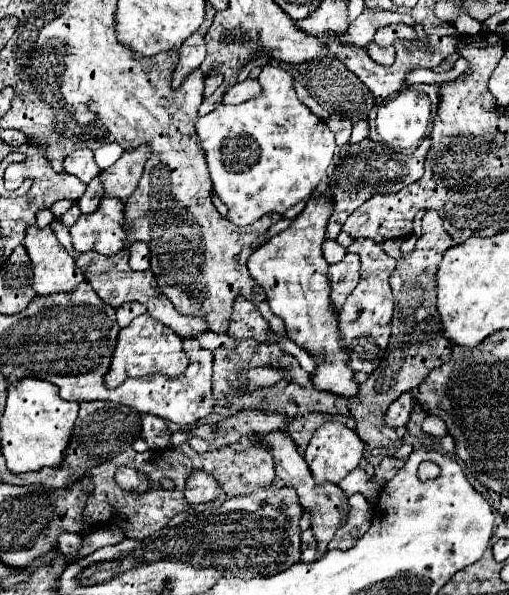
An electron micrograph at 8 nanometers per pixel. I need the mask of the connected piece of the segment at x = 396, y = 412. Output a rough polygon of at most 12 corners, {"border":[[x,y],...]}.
{"border":[[412,392],[390,404],[384,422],[406,426],[412,408]]}

